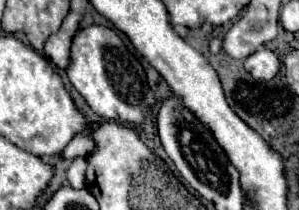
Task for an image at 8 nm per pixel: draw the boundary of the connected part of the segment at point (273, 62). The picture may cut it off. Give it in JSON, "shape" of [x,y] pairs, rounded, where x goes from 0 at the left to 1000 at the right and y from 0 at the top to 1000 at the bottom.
{"shape":[[[866,229],[853,257],[839,257],[819,295],[819,333],[846,352],[866,381],[906,381],[940,333],[940,267],[906,229]]]}

